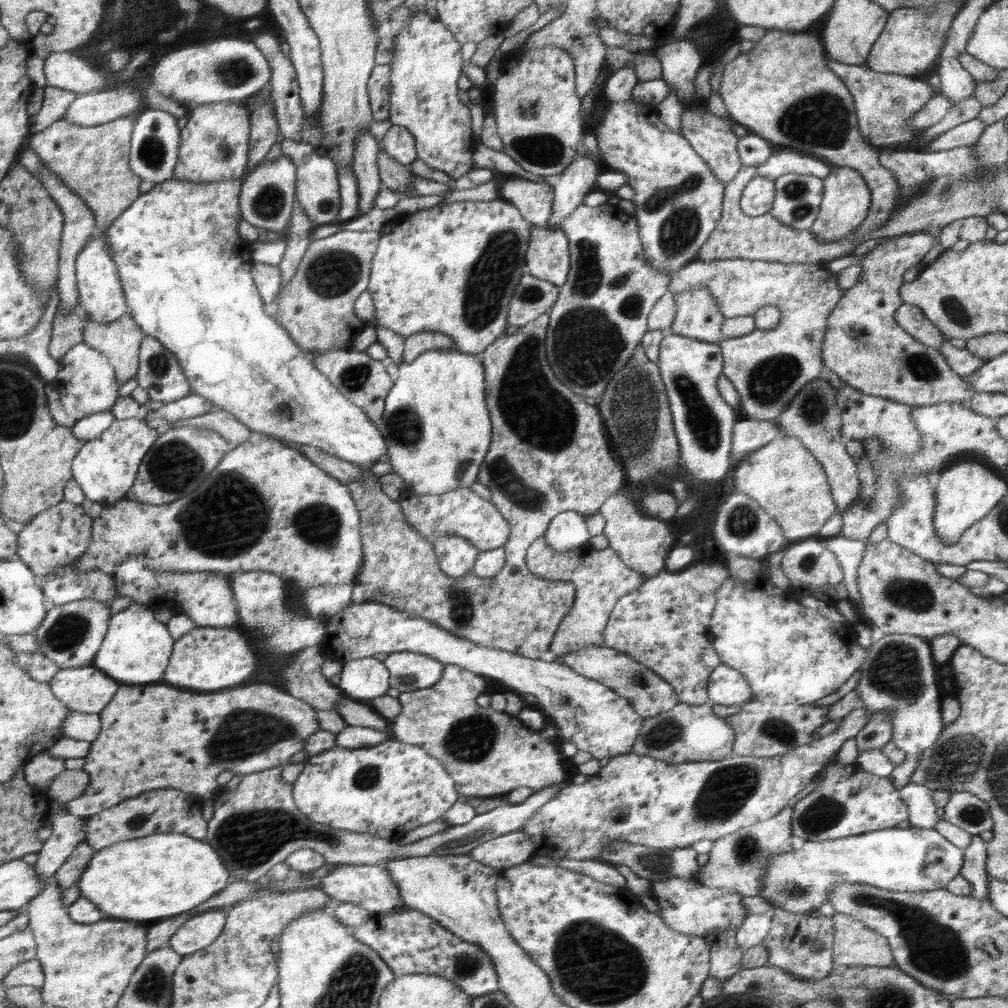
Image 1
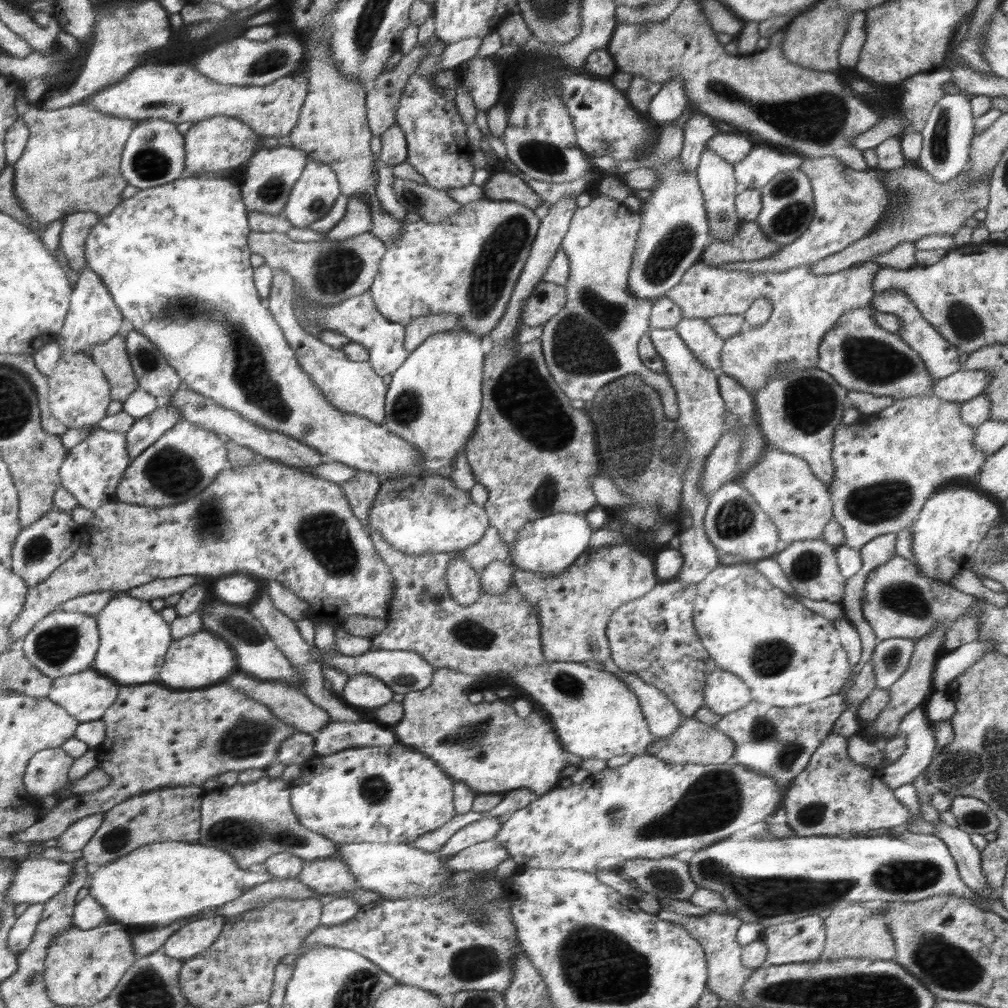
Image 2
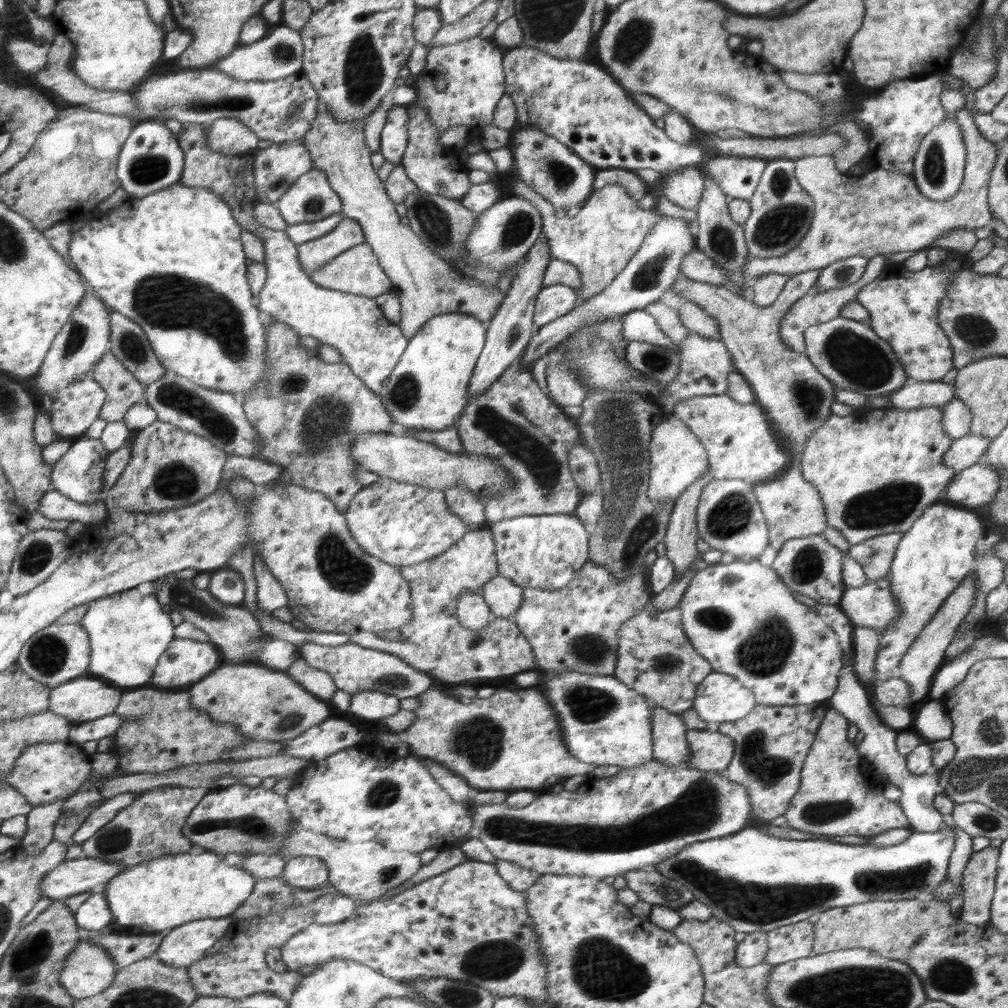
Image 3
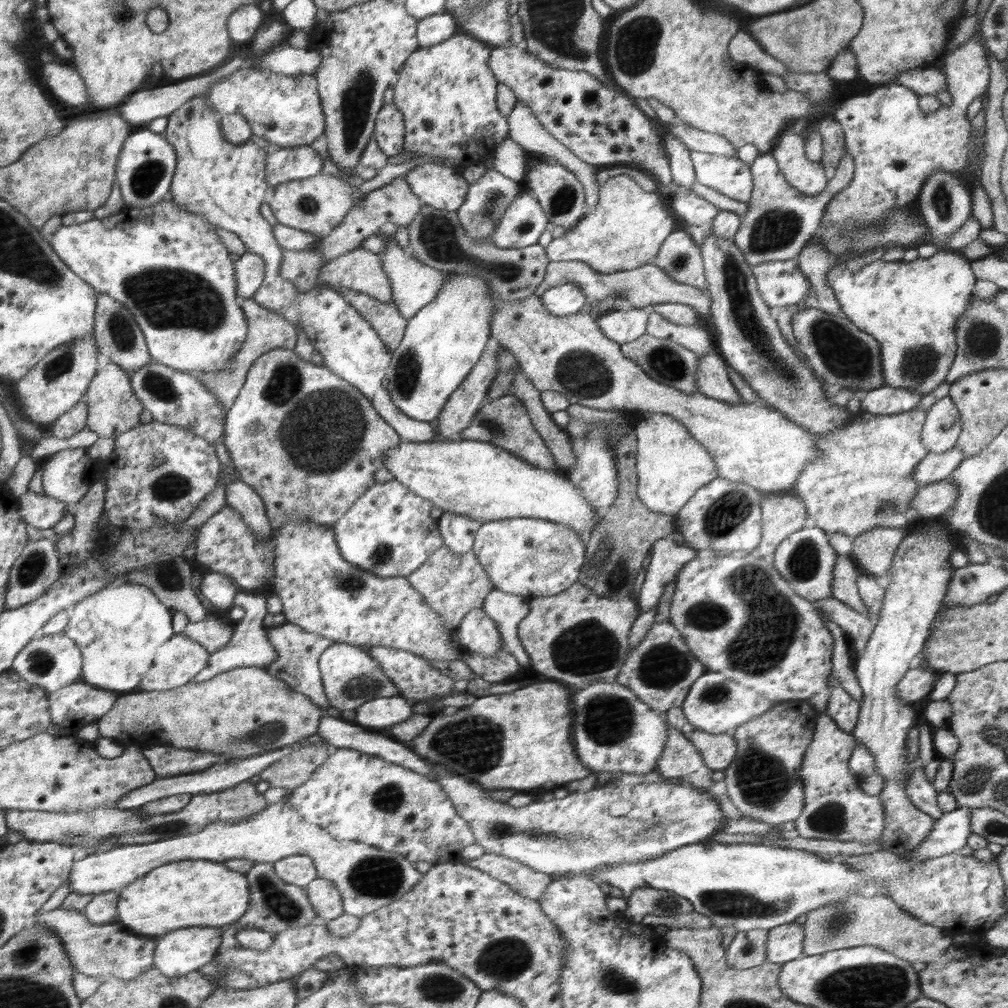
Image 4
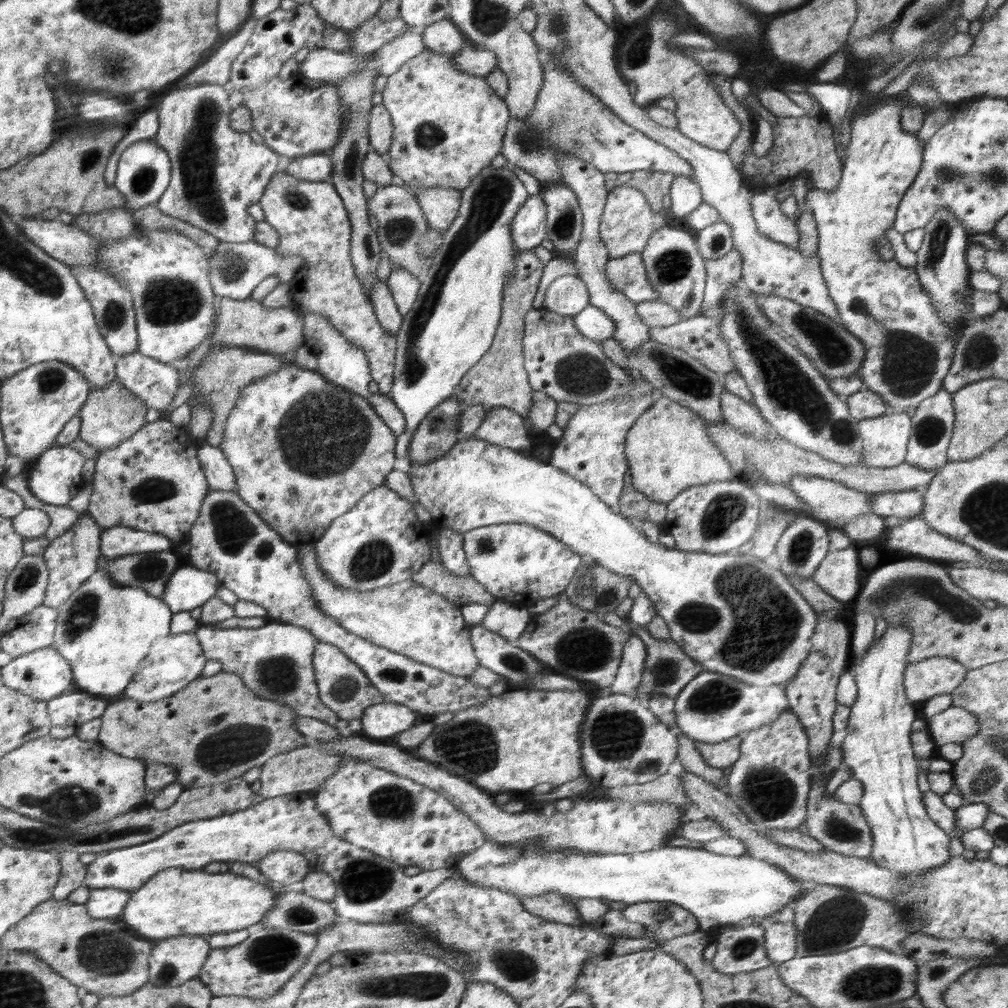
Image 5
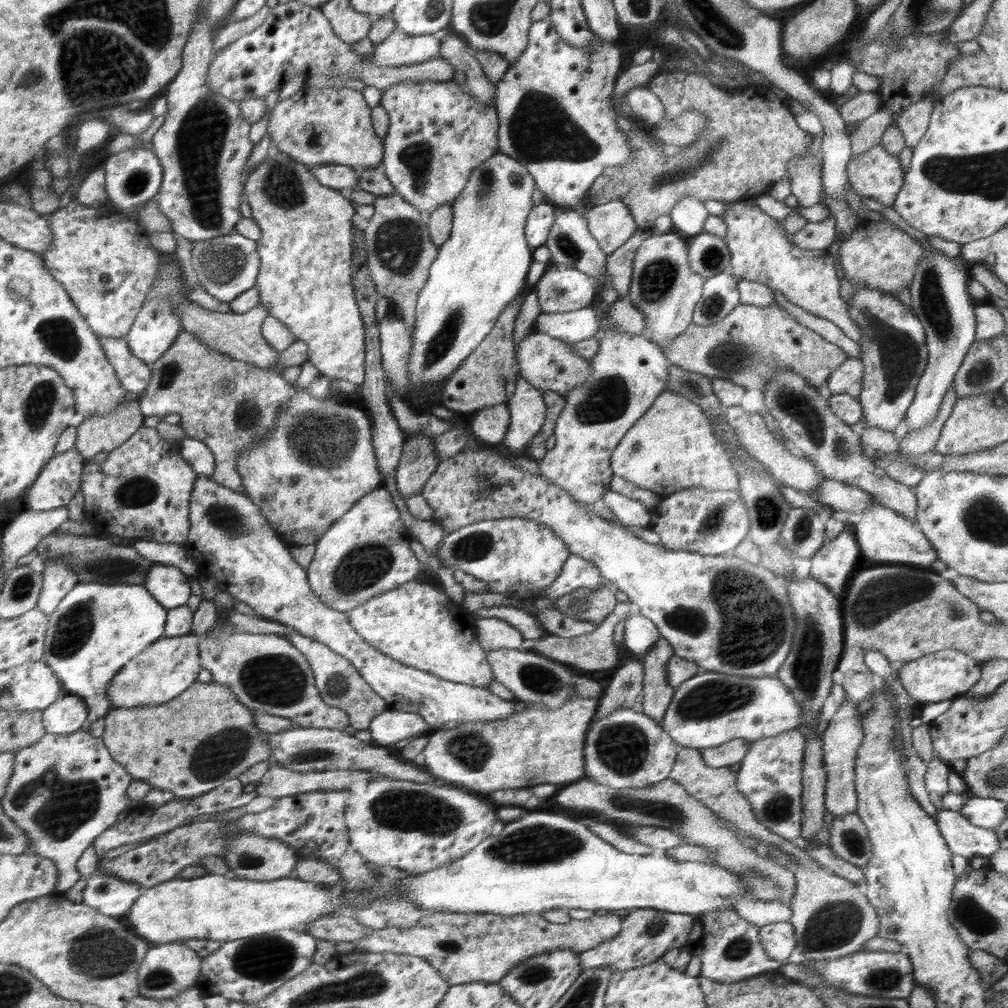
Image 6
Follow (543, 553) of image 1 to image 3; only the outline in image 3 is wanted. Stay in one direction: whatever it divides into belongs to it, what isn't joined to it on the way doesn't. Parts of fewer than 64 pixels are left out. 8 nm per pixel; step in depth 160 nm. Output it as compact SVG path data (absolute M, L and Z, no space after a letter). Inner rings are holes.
M593 562L587 563L578 571L578 574L564 587L558 590L544 590L540 588L523 588L523 599L520 608L512 616L514 622L519 626L520 632L527 638L528 644L532 647L535 658L536 669L545 674L562 674L565 670L574 670L582 674L612 675L617 663L617 646L619 645L619 628L629 619L636 616L649 602L652 594L648 592L646 580L644 579L644 570L638 574L633 574L626 580L618 582L611 575L611 570L606 566L596 566Z

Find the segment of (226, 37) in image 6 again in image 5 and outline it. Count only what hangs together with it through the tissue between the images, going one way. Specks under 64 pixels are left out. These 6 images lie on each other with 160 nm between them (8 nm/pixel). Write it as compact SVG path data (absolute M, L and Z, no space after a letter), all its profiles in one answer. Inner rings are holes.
M252 16L232 33L232 36L225 40L222 46L216 49L214 56L208 58L199 66L199 69L192 70L181 82L174 84L173 87L183 87L190 83L210 83L213 85L227 86L230 78L230 71L235 58L242 52L242 49L251 40L252 33L255 31L256 19Z

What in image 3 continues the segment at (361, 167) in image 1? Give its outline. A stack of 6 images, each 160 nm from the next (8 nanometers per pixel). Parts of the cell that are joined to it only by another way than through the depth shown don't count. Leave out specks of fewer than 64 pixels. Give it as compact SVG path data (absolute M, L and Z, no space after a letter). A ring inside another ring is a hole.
M343 218L325 236L299 245L300 264L303 264L304 273L310 276L312 272L328 265L338 254L364 242L360 224L354 219Z

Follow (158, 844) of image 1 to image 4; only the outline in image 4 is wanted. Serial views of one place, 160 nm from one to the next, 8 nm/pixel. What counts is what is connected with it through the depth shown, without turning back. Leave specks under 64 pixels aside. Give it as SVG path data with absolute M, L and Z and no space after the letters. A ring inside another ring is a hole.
M180 860L152 869L119 893L120 924L136 934L164 936L188 926L235 925L250 908L247 875L213 860Z

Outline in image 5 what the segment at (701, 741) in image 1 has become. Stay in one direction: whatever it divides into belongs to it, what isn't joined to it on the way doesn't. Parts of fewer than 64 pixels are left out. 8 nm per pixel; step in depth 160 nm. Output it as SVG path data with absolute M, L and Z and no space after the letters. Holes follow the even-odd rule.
M736 735L720 743L694 742L696 750L702 755L704 762L712 768L725 769L732 767L740 756L740 744L743 735Z

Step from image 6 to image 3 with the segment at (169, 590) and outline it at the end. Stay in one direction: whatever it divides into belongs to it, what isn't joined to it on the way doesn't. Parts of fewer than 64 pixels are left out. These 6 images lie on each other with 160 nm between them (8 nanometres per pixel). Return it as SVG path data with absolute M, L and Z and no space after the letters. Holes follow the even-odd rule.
M224 568L210 573L207 591L226 604L239 605L246 600L246 584L239 571Z

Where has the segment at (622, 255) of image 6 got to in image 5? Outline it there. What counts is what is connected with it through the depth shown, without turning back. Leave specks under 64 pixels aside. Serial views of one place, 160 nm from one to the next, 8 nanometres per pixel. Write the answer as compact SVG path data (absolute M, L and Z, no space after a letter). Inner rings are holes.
M641 254L612 258L604 270L610 286L624 294L628 300L638 304L658 299L658 291L647 279Z

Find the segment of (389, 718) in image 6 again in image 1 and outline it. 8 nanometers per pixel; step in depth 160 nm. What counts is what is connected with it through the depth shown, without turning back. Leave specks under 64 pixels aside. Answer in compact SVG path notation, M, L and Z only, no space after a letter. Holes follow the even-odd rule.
M373 657L349 660L335 680L351 700L361 702L386 695L390 674L384 662Z

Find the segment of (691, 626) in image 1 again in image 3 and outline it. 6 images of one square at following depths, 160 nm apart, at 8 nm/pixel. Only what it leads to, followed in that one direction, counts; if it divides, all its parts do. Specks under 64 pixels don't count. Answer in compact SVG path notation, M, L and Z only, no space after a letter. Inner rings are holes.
M649 602L619 628L618 634L613 675L632 690L642 693L652 706L676 715L692 709L698 685L713 670L710 663L692 648L683 629L679 605L657 612Z

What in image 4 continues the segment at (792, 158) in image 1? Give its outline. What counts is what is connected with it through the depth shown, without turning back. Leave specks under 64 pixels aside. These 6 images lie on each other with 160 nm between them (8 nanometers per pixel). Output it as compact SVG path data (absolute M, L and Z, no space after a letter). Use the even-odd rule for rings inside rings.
M689 150L695 170L696 182L740 202L750 200L753 189L751 166L737 156L728 158L721 154L710 154Z

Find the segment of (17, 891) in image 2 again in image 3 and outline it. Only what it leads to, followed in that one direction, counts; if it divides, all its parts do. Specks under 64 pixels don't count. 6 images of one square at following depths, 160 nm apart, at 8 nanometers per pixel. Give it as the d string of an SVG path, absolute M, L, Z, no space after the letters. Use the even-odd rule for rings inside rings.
M67 859L49 870L43 878L43 896L54 900L68 898L87 890L98 891L107 886L126 866L106 859Z

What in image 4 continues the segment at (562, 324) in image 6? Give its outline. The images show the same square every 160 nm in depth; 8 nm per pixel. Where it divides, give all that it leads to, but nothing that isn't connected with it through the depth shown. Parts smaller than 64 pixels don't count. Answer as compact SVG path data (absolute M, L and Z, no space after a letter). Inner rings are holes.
M625 306L596 317L595 321L606 338L622 344L647 333L648 315L645 309Z

